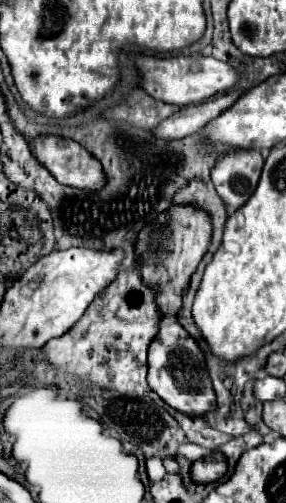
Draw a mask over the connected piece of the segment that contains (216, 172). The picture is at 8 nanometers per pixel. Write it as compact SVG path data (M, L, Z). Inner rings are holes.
M257 150L247 154L221 154L211 170L211 180L225 206L241 208L257 188L263 168L263 156Z

